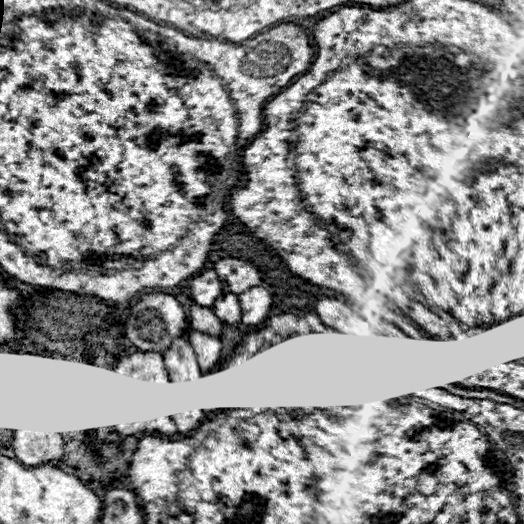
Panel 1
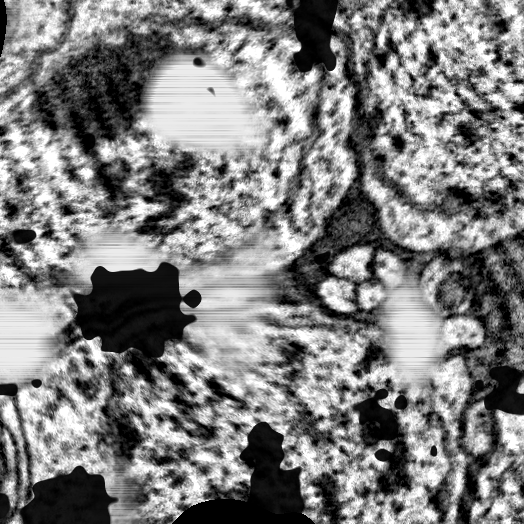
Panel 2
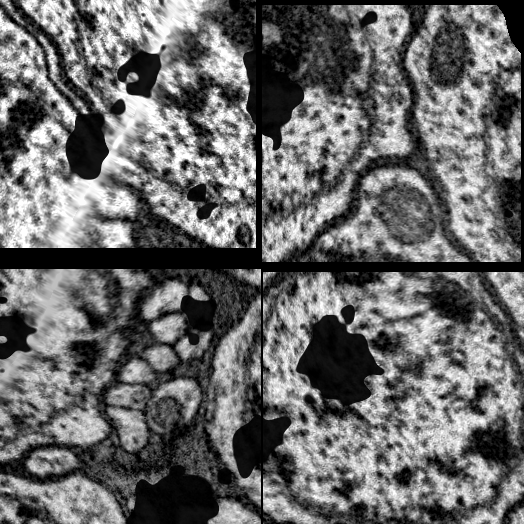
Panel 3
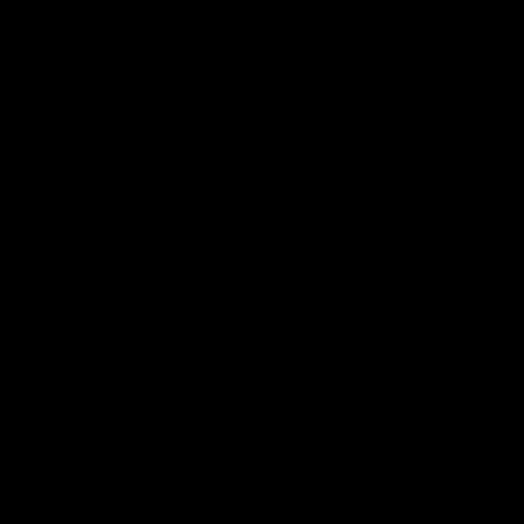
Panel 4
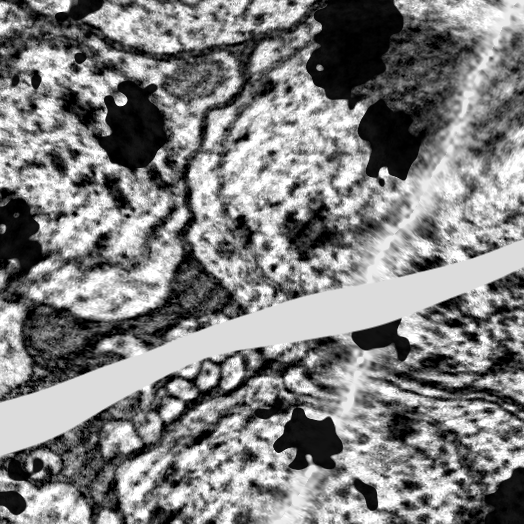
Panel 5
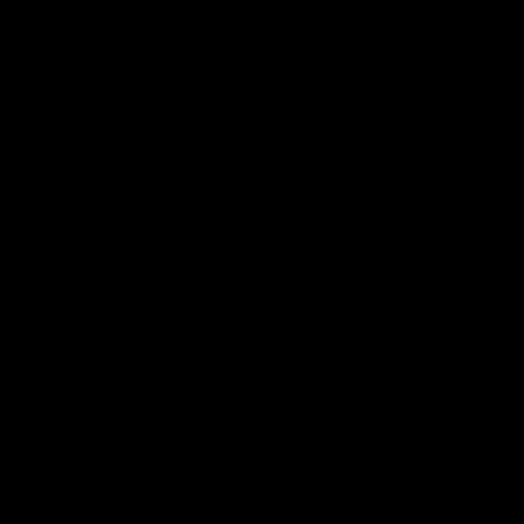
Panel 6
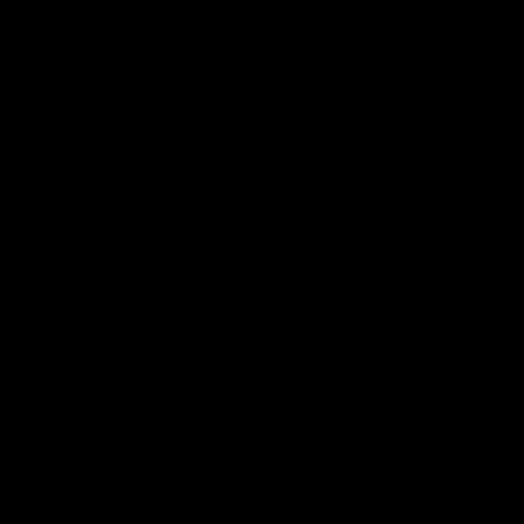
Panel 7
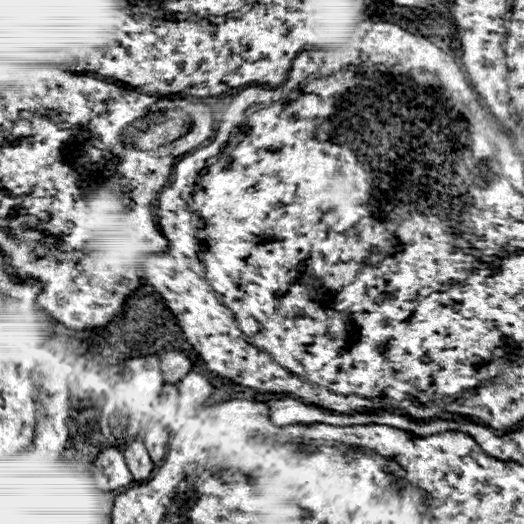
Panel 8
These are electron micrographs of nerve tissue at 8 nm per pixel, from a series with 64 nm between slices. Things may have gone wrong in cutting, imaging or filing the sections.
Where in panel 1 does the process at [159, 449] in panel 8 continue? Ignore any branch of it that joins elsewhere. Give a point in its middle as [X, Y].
[207, 352]

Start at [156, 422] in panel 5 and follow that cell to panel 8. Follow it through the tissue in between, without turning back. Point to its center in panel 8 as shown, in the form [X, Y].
[139, 461]

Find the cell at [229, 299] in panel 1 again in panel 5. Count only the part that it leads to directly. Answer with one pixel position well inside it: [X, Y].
[209, 378]

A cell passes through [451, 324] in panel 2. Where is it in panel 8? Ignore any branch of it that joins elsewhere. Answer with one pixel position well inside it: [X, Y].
[109, 471]

